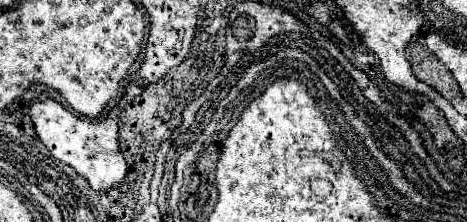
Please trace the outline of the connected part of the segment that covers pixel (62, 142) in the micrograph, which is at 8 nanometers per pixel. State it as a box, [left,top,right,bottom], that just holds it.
[28,97,128,191]

